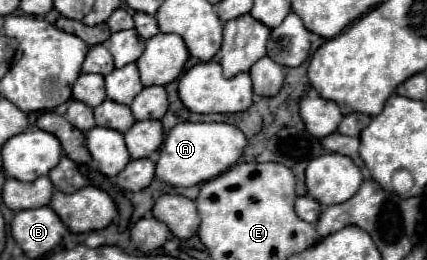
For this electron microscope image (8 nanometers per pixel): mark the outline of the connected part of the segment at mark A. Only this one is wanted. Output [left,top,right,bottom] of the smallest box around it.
[156,123,246,187]

